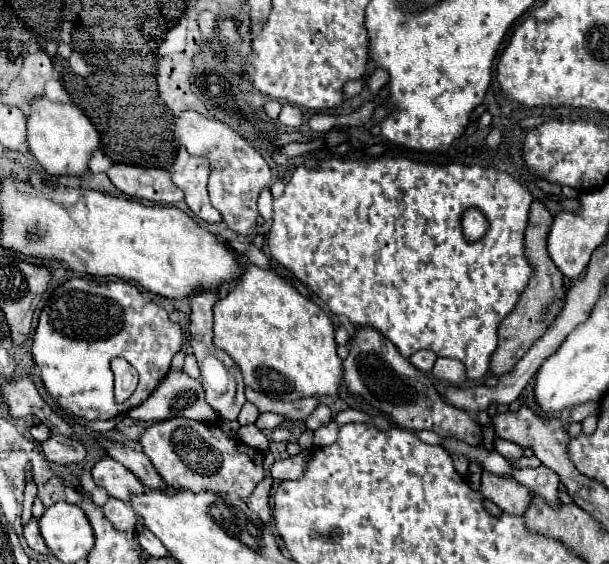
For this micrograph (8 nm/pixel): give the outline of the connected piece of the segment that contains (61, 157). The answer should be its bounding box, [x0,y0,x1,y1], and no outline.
[28,98,100,178]

